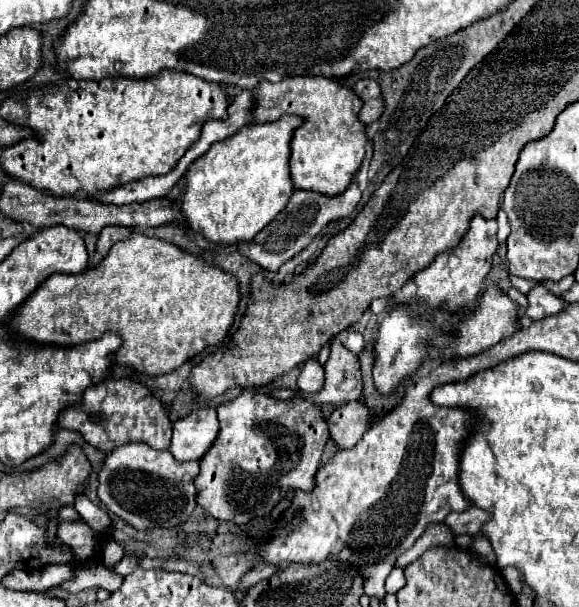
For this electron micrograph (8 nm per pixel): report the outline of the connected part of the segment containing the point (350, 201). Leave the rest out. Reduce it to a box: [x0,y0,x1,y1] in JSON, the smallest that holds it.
[238,179,360,273]

